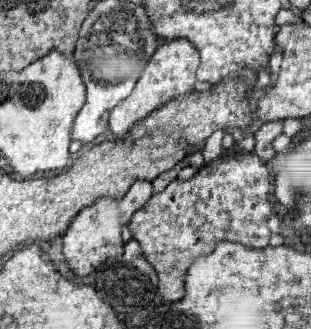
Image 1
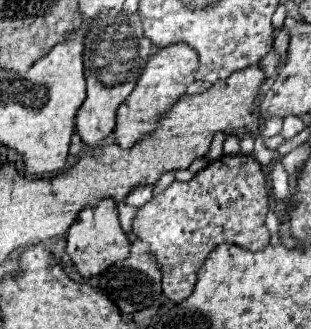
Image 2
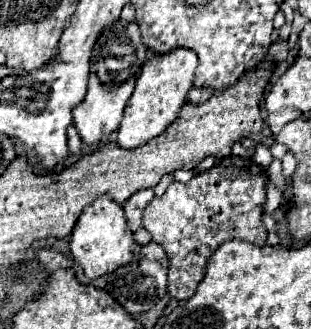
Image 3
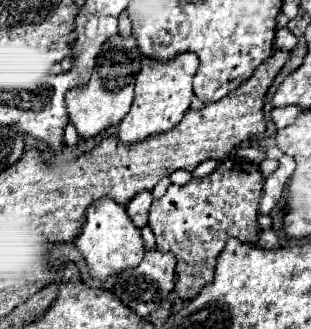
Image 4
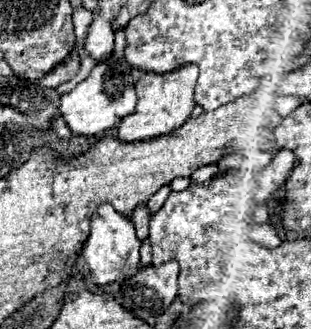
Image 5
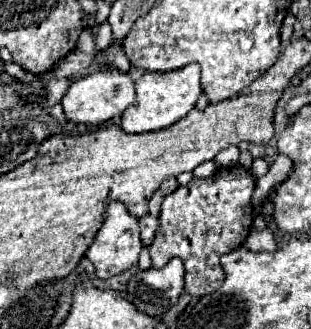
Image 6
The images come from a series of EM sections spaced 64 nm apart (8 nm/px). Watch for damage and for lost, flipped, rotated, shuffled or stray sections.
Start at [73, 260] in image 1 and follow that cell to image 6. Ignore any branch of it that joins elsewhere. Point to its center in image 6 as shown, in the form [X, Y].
[117, 247]

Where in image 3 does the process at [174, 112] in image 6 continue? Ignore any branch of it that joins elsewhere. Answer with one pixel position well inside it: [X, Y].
[162, 88]

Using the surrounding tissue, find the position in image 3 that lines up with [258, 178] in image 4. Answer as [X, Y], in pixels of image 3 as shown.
[258, 178]

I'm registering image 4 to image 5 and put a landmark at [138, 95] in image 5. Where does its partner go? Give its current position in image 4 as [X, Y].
[140, 89]

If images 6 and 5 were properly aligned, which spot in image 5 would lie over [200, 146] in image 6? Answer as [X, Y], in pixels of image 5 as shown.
[198, 152]

